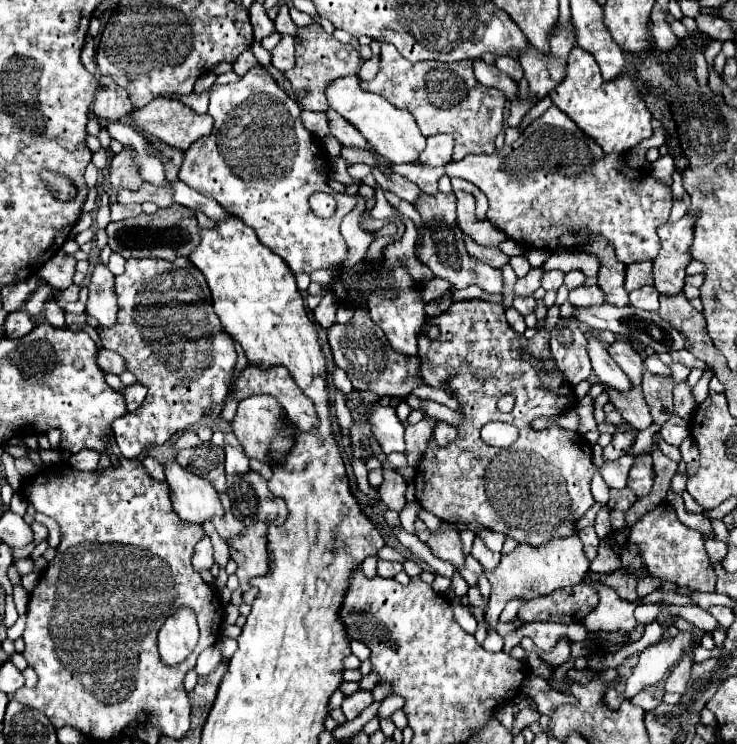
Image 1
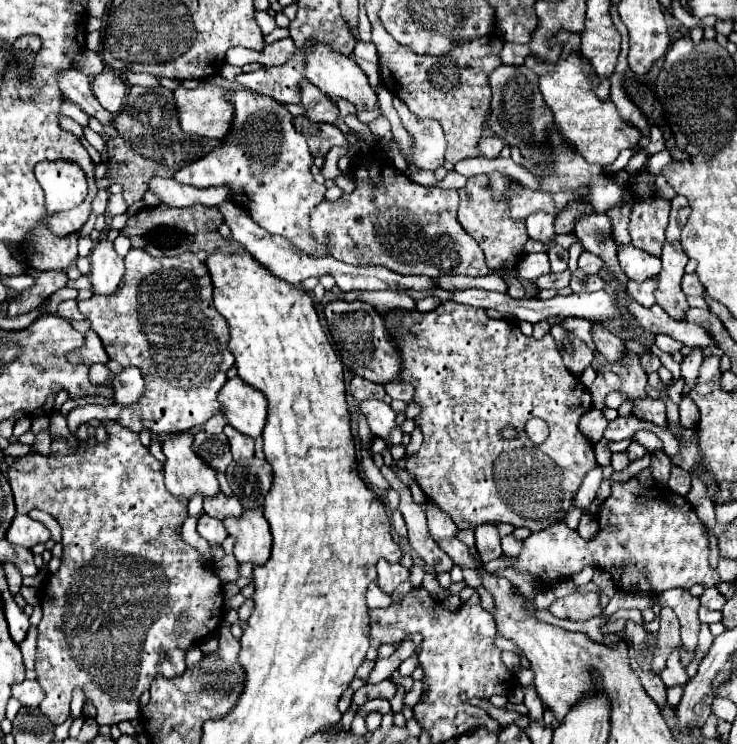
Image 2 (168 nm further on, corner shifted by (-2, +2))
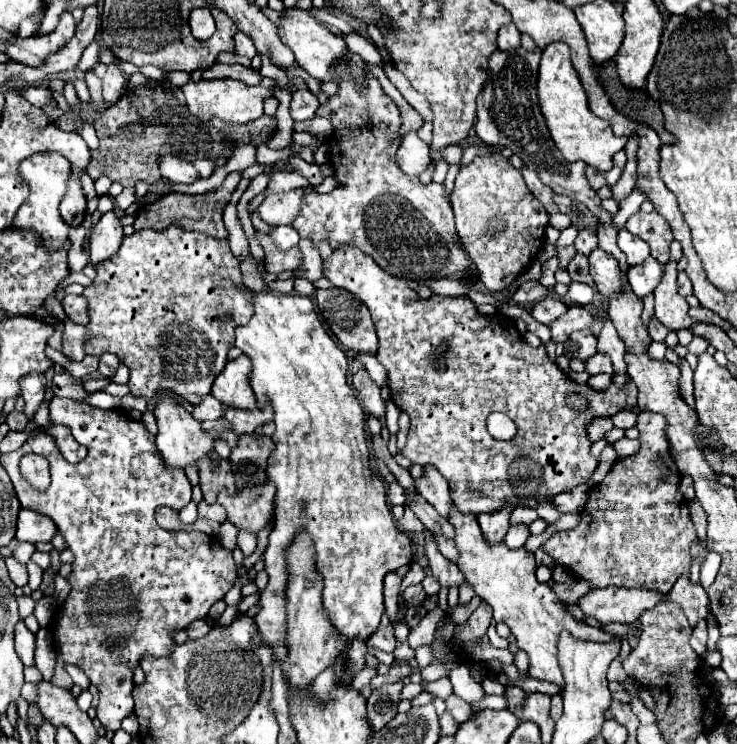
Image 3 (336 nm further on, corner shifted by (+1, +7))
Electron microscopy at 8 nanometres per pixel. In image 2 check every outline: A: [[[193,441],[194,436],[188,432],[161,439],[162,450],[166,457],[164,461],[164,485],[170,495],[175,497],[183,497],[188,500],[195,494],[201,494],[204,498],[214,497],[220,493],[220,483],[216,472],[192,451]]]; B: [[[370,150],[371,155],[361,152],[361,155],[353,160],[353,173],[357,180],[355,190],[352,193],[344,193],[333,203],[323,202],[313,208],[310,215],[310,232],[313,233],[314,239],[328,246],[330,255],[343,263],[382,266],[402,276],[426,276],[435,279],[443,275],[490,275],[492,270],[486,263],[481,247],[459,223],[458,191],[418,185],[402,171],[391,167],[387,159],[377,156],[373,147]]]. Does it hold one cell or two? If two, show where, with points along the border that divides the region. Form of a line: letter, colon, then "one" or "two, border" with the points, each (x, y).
A: one
B: one

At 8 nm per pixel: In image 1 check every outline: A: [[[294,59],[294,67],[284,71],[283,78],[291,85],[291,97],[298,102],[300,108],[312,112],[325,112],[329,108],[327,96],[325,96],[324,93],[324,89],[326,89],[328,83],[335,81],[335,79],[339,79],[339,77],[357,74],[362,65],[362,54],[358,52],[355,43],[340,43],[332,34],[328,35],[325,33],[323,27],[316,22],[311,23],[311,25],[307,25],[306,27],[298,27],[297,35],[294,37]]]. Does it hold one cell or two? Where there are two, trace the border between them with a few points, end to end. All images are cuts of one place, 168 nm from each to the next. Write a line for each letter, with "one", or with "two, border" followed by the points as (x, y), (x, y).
A: one

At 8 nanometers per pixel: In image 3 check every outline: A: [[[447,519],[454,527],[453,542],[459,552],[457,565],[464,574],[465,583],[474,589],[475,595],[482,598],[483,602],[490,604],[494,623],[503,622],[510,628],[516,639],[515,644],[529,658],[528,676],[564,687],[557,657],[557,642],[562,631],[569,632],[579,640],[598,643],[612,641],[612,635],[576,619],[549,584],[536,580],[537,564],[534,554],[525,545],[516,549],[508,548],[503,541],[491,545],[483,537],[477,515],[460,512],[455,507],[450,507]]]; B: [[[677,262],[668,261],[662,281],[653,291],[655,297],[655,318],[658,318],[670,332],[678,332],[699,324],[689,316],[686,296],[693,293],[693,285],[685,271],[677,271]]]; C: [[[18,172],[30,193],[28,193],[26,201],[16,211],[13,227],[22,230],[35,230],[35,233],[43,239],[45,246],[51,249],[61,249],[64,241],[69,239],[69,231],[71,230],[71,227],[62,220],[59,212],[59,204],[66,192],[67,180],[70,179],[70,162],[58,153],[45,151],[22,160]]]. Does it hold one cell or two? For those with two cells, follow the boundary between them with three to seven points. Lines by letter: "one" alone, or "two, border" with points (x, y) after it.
A: one
B: two, border (679, 273), (676, 276), (676, 285), (678, 292), (684, 297)
C: one

